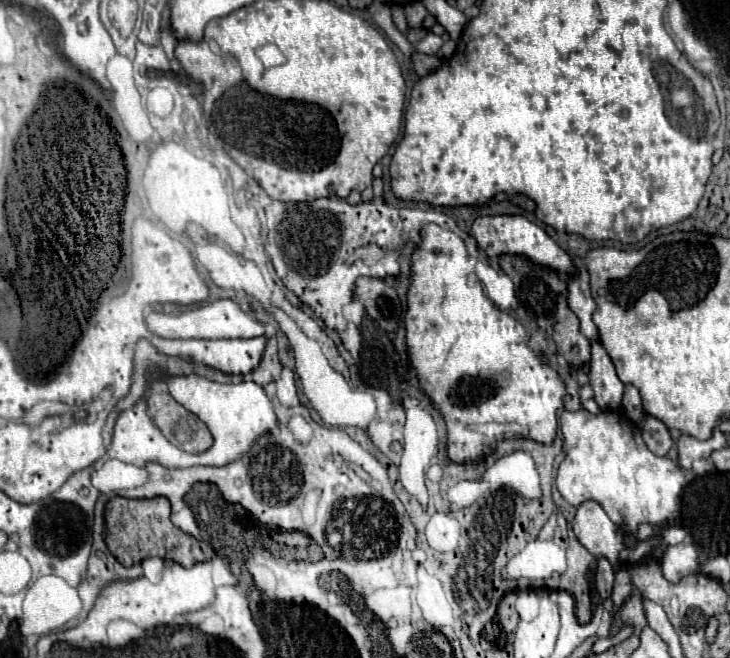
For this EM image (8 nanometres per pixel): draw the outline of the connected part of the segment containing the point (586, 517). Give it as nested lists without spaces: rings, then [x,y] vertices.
[[[583,502],[577,508],[573,532],[593,556],[607,558],[615,570],[619,568],[617,554],[625,548],[623,534],[597,502]]]

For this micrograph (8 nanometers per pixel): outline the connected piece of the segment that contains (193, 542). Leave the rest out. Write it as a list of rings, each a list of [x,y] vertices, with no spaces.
[[[115,496],[105,504],[105,542],[109,552],[123,564],[133,566],[149,556],[169,558],[179,562],[181,566],[193,566],[197,562],[207,562],[215,556],[211,544],[197,540],[185,532],[181,532],[169,518],[169,500],[163,496],[155,496],[149,500],[129,500]]]

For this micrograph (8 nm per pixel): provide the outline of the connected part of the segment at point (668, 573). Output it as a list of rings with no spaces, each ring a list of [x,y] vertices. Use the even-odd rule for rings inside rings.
[[[677,544],[669,546],[661,558],[661,572],[667,582],[677,584],[683,576],[697,570],[697,550],[691,544]]]

